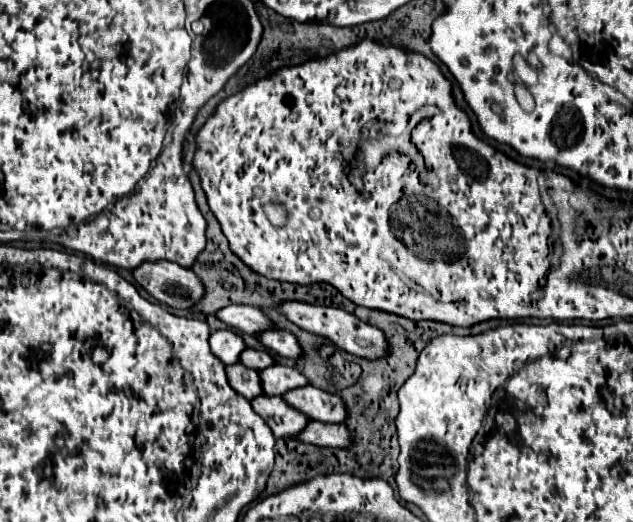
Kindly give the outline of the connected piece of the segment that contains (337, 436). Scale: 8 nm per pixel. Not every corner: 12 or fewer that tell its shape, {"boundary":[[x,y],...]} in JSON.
{"boundary":[[312,421],[298,441],[320,447],[350,447],[344,423]]}

